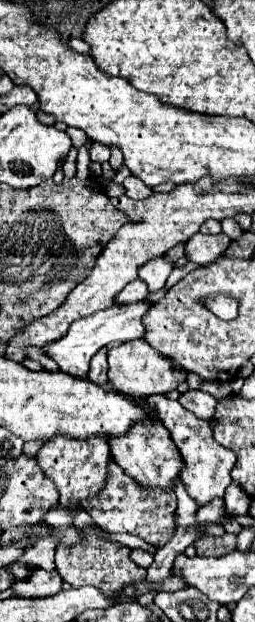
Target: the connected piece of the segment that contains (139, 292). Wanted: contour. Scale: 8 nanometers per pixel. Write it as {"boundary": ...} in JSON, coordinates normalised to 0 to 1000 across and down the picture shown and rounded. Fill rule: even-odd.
{"boundary":[[[553,449],[514,452],[467,474],[459,474],[459,487],[467,490],[498,490],[498,487],[529,487],[529,484],[561,484],[584,474],[576,458]]]}

